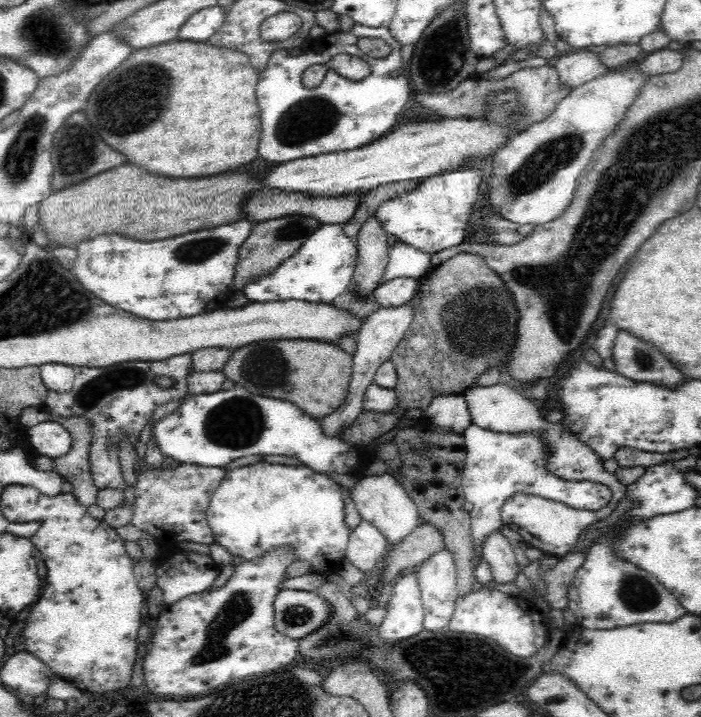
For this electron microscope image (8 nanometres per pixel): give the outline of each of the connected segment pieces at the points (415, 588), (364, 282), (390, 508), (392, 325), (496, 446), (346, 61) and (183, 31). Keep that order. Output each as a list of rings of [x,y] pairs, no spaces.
[[[410,570],[394,586],[394,594],[392,594],[390,604],[388,604],[388,614],[386,614],[384,622],[378,628],[378,636],[386,644],[396,644],[396,642],[406,640],[410,636],[416,636],[422,630],[424,630],[424,604],[422,604],[420,580],[416,578],[416,570]]]
[[[370,216],[358,234],[358,258],[352,276],[352,292],[368,298],[374,294],[390,262],[388,234],[376,216]]]
[[[388,472],[384,476],[358,476],[358,486],[350,492],[362,520],[370,522],[372,526],[376,526],[388,540],[390,548],[396,546],[398,542],[402,542],[414,528],[418,528],[420,522],[420,514],[418,514],[418,506],[416,502],[408,496],[408,492],[404,490],[404,486]]]
[[[410,300],[408,304],[402,304],[402,306],[396,306],[396,308],[380,308],[376,310],[374,314],[370,314],[360,332],[358,332],[358,350],[354,354],[354,368],[352,368],[352,380],[350,380],[350,388],[348,388],[348,396],[344,400],[344,404],[340,408],[336,408],[336,412],[332,412],[332,416],[326,416],[320,420],[320,426],[322,426],[322,432],[330,438],[338,438],[338,434],[342,430],[346,430],[362,412],[362,402],[364,402],[364,394],[368,390],[368,386],[374,384],[374,378],[376,378],[376,372],[378,368],[390,360],[390,356],[394,354],[394,350],[398,348],[398,344],[402,342],[408,326],[412,324],[412,318],[414,318],[414,300]]]
[[[470,424],[464,430],[466,440],[466,464],[462,472],[462,488],[466,500],[474,506],[470,510],[472,526],[472,546],[482,546],[484,538],[500,528],[500,510],[504,502],[514,494],[532,494],[546,500],[568,504],[576,510],[600,510],[610,504],[612,490],[600,482],[590,480],[562,480],[546,470],[546,452],[542,440],[532,432],[524,434],[506,434],[506,432],[490,432],[476,424]]]
[[[336,54],[330,58],[330,62],[326,64],[314,64],[310,68],[304,70],[302,74],[302,84],[306,88],[316,88],[320,86],[320,82],[324,80],[324,76],[328,74],[328,70],[336,70],[340,76],[348,78],[348,80],[364,80],[366,76],[370,76],[370,64],[358,56],[350,56],[350,54]]]
[[[212,6],[212,8],[202,8],[200,12],[194,12],[180,28],[178,38],[182,42],[208,42],[222,26],[226,16],[226,8],[222,6]]]

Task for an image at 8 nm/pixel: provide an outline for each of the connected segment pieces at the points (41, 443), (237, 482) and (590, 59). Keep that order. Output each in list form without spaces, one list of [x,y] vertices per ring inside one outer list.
[[[42,420],[28,430],[28,446],[36,454],[56,460],[72,450],[72,432],[54,420]]]
[[[256,462],[226,472],[222,484],[212,494],[210,506],[206,510],[210,530],[216,536],[216,544],[226,548],[232,556],[242,556],[244,560],[260,558],[278,546],[296,548],[296,562],[308,562],[312,574],[336,574],[346,560],[346,548],[350,540],[350,528],[344,522],[344,496],[330,476],[322,476],[306,466],[282,466]]]
[[[572,50],[566,56],[558,56],[554,60],[554,68],[558,70],[560,84],[568,86],[572,90],[576,90],[608,72],[608,68],[600,62],[600,56],[594,54],[592,50],[586,50],[586,52]]]

